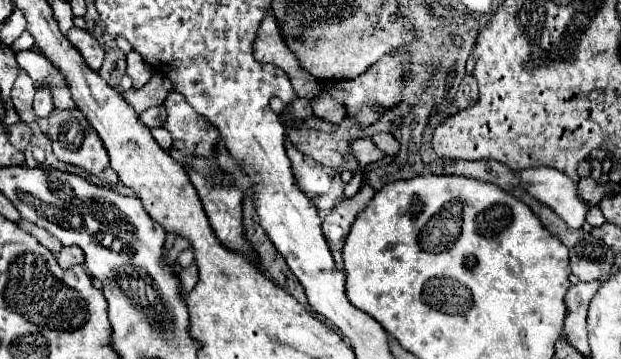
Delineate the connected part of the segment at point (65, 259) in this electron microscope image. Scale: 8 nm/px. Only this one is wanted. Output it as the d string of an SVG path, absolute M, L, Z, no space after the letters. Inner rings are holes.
M76 245L72 247L62 247L62 251L58 253L58 265L62 269L70 269L74 265L82 265L84 263L84 251Z

